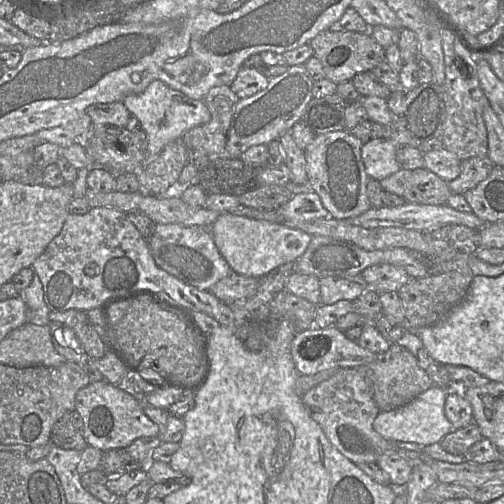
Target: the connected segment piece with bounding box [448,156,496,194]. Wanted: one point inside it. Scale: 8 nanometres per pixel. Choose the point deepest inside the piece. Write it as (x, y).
(474, 170)

